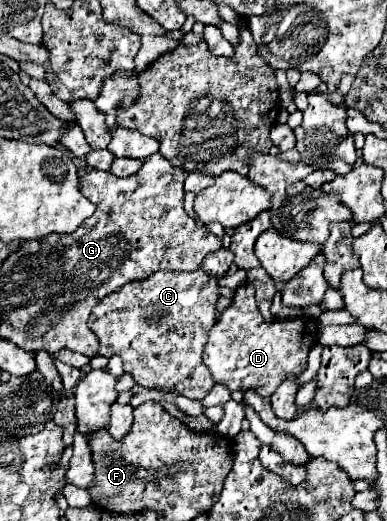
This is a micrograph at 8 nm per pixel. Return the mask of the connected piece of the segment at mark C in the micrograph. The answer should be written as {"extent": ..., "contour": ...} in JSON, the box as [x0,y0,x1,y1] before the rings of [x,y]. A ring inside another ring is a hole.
{"extent":[88,268,218,400],"contour":[[[202,268],[194,272],[156,272],[150,278],[128,282],[116,292],[104,296],[92,310],[88,326],[100,342],[100,356],[120,356],[124,362],[124,372],[142,388],[156,388],[166,392],[176,392],[180,396],[202,400],[214,388],[214,378],[202,362],[204,344],[208,332],[216,322],[216,300],[218,300],[218,278],[212,278]]]}

